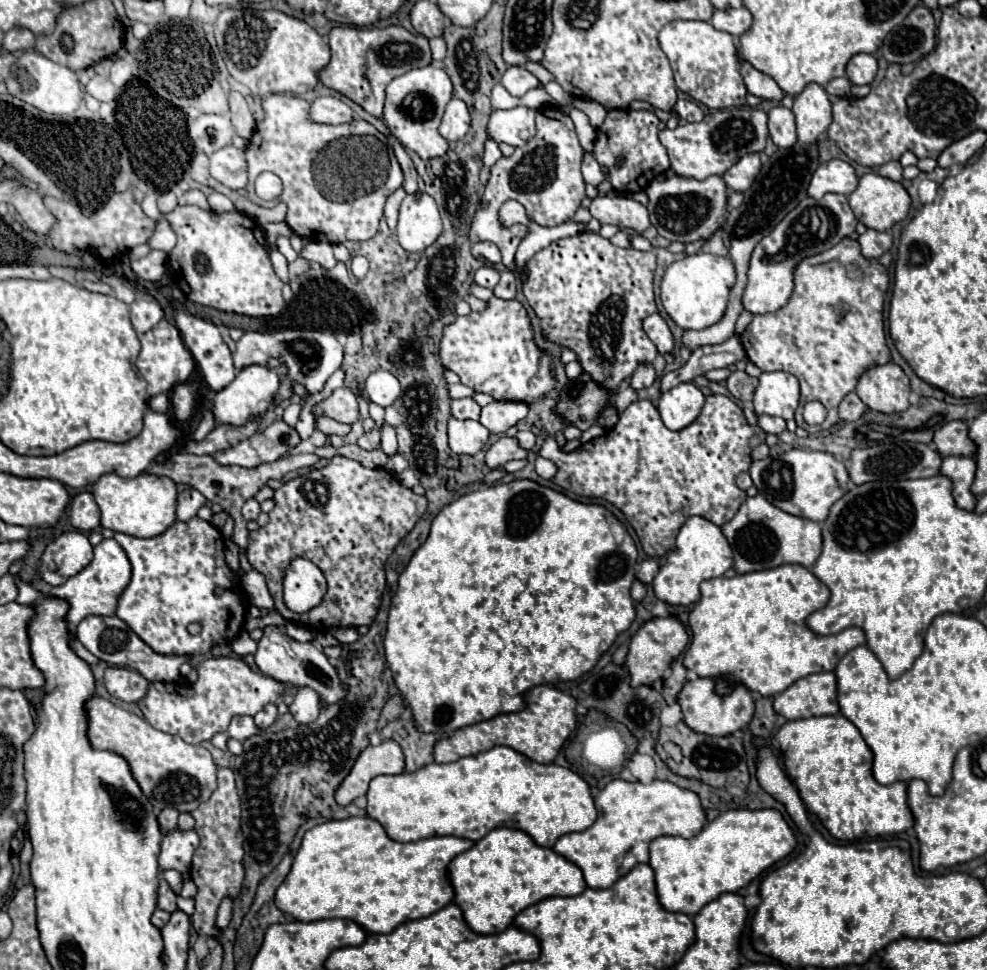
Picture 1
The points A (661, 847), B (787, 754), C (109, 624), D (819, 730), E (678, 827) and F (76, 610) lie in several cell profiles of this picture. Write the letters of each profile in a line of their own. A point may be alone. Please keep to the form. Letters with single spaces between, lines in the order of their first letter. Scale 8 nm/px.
A
B D
C
E
F

